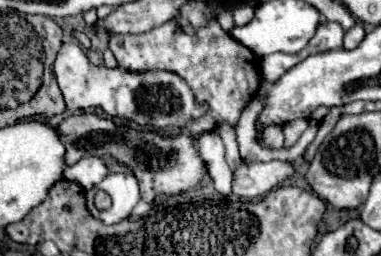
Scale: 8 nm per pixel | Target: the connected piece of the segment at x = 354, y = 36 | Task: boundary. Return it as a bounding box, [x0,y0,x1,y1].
[344,22,364,50]

